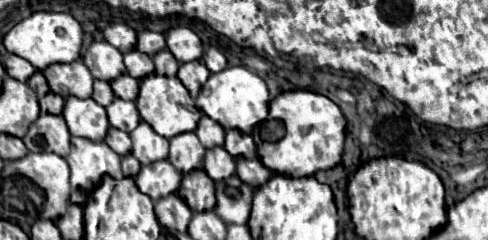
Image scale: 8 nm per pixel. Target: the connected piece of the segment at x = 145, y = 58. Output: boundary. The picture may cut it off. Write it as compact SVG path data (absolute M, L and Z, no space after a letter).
M130 50L128 54L124 54L124 64L126 64L126 70L132 78L140 80L148 74L154 72L154 62L148 54L142 54L138 50Z

